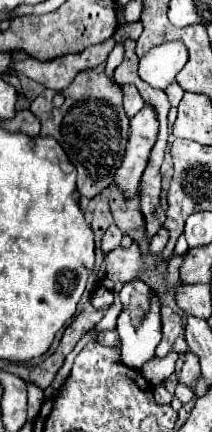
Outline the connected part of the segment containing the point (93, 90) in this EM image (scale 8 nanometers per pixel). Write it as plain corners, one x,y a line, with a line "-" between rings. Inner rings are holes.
95,68
83,70
75,76
75,80
65,88
65,104
61,108
53,106
53,96
55,90
43,90
33,102
31,102
31,112
35,116
39,116
41,120
41,134
49,134
55,140
59,140
59,144
65,148
69,160
75,164
79,176
77,176
77,190
81,196
93,198
95,194
99,194
103,188
113,184
113,176
119,168
119,164
125,158
125,146
129,140
129,116
123,110
123,90
121,86
109,78
105,72
97,72

